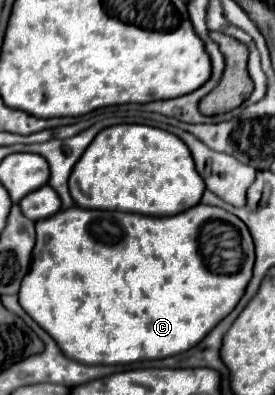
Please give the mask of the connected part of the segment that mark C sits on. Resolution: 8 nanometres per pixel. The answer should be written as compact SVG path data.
M197 204L177 216L165 216L165 218L131 214L131 212L85 210L79 206L71 206L67 210L59 210L55 216L49 216L47 220L37 222L37 242L33 248L31 268L21 282L19 304L59 344L59 348L63 348L63 354L69 356L71 360L77 360L77 358L99 360L99 362L79 360L83 364L131 364L131 362L141 362L141 360L157 360L157 358L167 358L167 356L189 350L199 340L203 340L235 308L235 304L245 292L247 282L251 280L253 262L255 262L255 250L253 250L253 240L247 226L237 216L217 206Z

